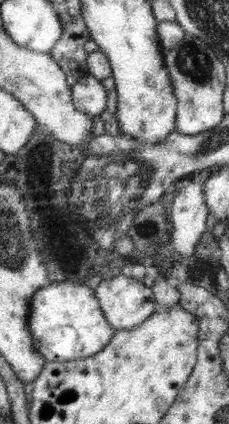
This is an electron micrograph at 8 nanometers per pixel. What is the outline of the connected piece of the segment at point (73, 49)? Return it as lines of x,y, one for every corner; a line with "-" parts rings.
72,16
70,23
62,22
62,37
48,53
64,71
70,87
88,73
88,53
84,49
84,44
89,40
91,35
85,27
84,20
80,16

